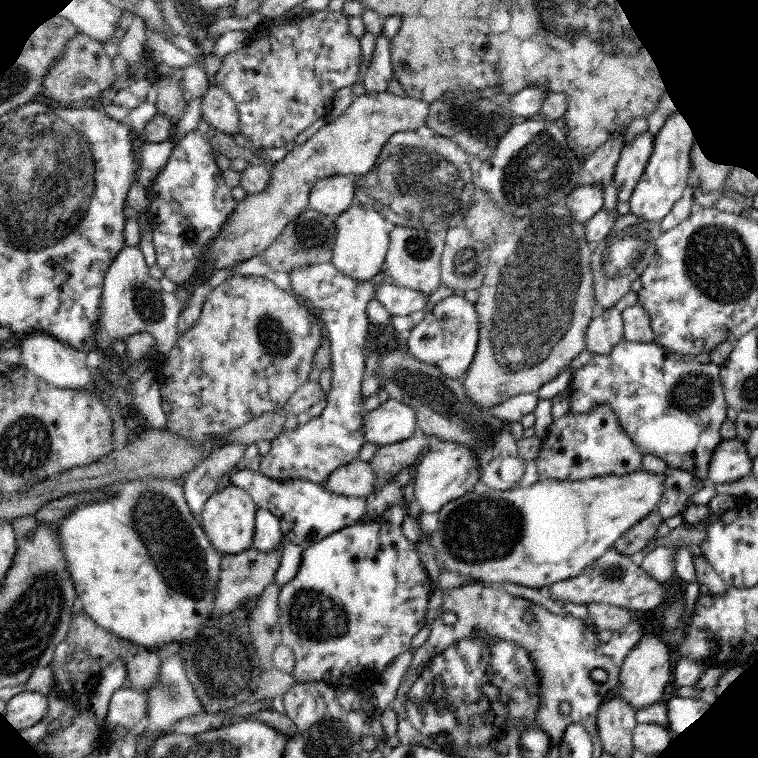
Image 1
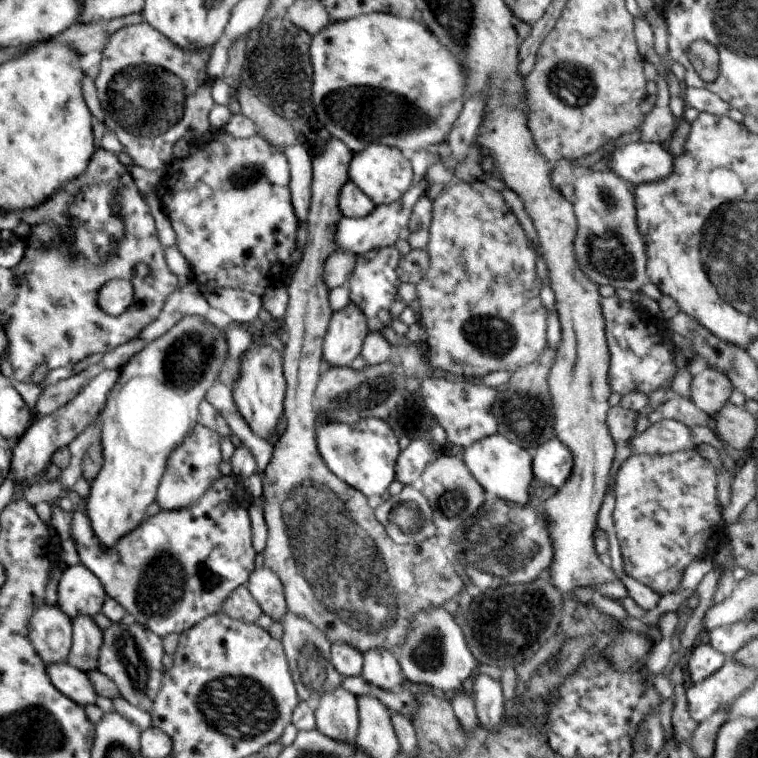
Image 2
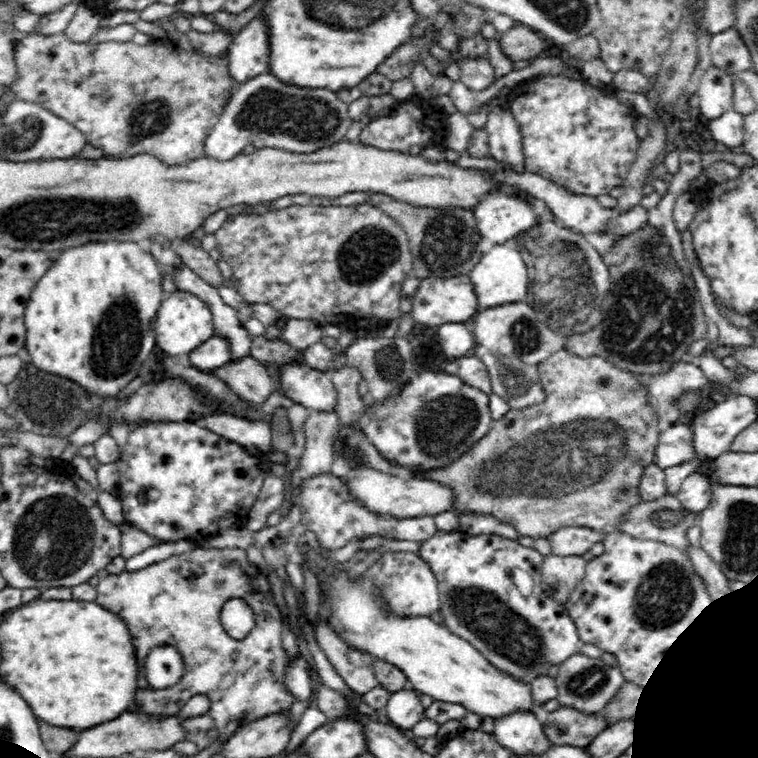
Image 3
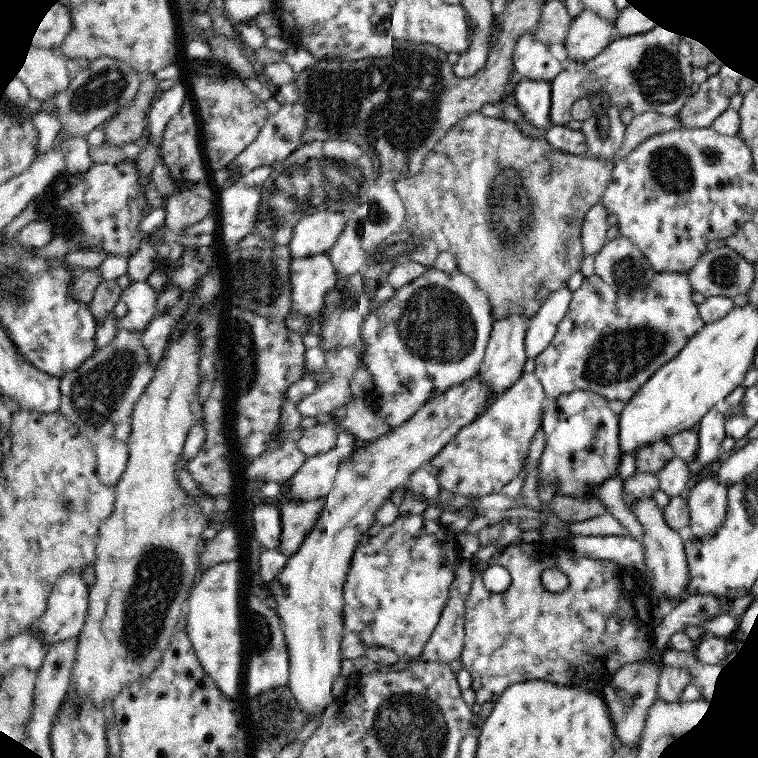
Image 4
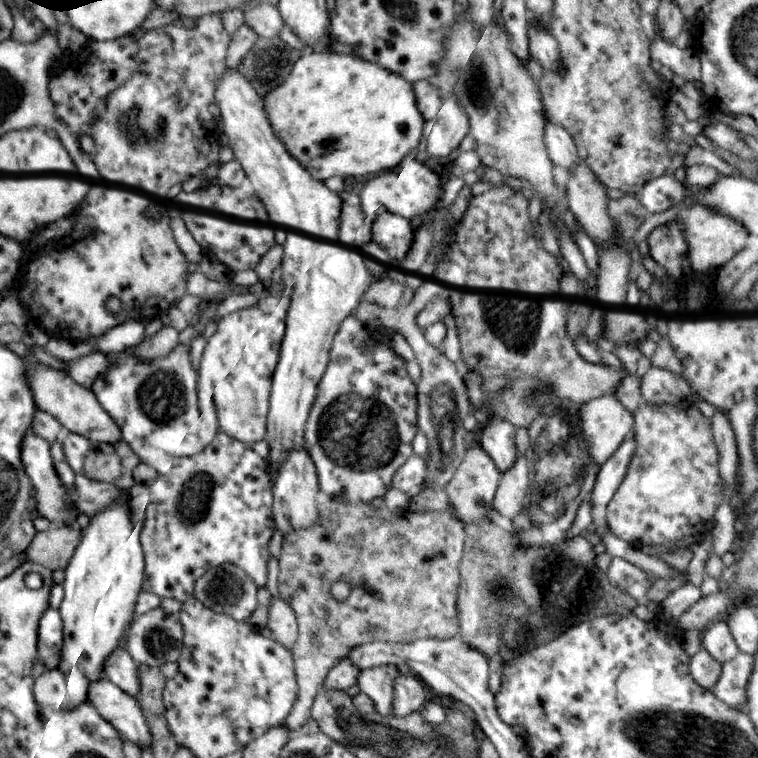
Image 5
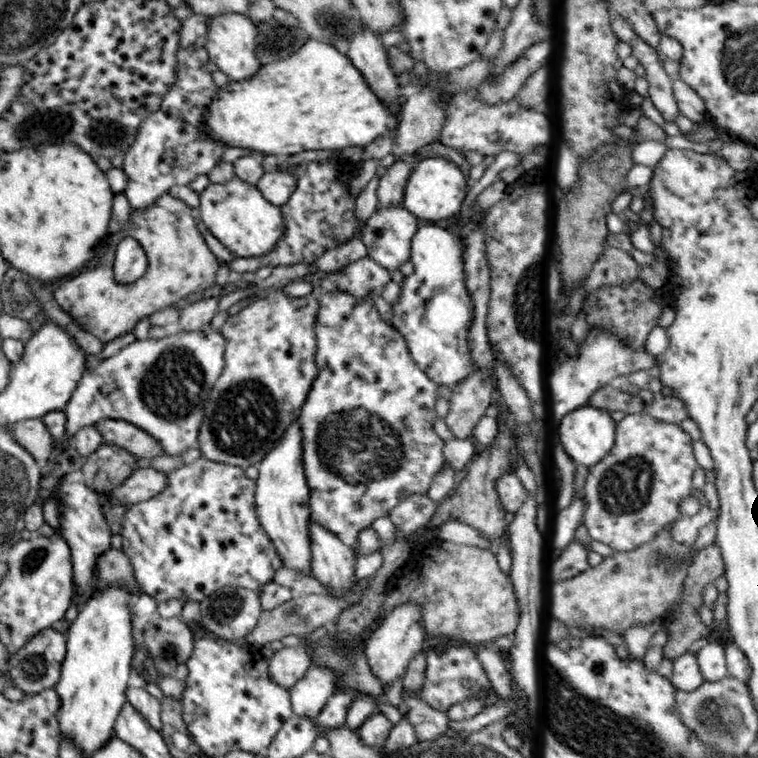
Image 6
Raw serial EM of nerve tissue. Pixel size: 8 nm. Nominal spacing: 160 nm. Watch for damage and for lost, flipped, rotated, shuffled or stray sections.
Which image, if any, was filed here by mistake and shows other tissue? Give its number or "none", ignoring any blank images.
none

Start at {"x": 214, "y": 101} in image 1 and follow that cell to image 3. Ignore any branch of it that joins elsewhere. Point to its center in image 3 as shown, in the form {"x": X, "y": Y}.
{"x": 506, "y": 144}

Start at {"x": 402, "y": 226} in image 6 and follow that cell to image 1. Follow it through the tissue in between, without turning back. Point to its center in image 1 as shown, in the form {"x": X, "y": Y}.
{"x": 393, "y": 421}

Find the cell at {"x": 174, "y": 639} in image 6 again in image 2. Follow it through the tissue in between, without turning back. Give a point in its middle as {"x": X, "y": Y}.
{"x": 132, "y": 655}

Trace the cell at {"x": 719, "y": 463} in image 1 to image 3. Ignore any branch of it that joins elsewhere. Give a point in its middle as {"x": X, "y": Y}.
{"x": 522, "y": 732}

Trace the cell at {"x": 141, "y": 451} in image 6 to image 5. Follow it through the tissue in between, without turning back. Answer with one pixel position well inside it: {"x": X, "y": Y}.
{"x": 76, "y": 408}

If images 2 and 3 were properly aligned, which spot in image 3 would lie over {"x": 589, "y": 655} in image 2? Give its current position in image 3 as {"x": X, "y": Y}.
{"x": 698, "y": 243}

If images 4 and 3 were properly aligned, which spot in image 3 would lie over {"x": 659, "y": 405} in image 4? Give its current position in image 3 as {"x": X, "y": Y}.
{"x": 439, "y": 657}

